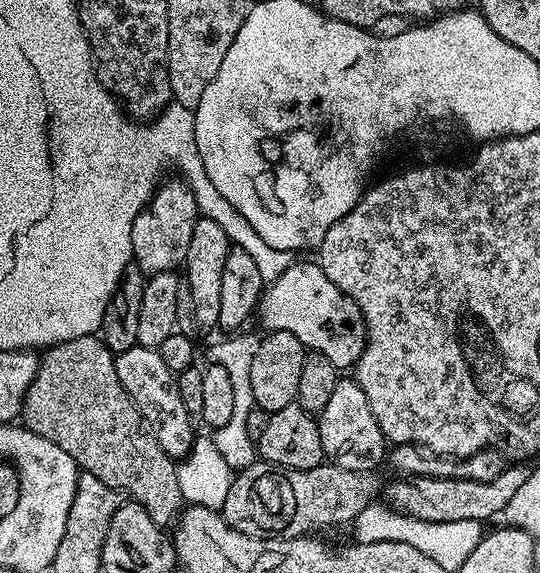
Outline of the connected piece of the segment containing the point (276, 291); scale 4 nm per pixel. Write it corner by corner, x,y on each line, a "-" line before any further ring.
298,260
291,267
287,267
287,271
279,275
279,279
268,282
259,302
259,317
261,313
261,321
266,325
266,330
291,331
295,339
305,344
306,350
327,355
327,359
331,359
331,363
335,363
339,371
352,370
365,350
365,320
357,304
343,291
339,291
339,287
335,287
335,283
327,279
327,275
323,275
320,265
309,261

